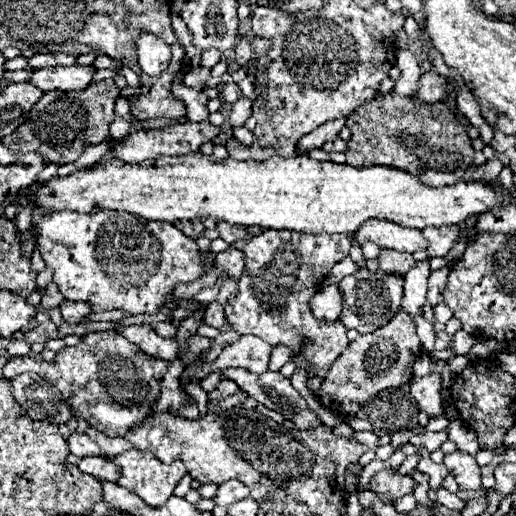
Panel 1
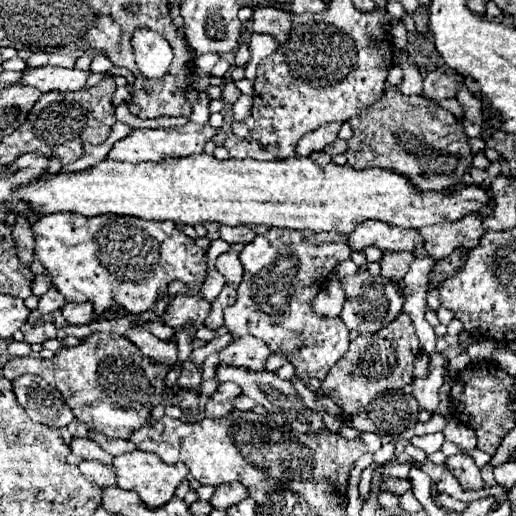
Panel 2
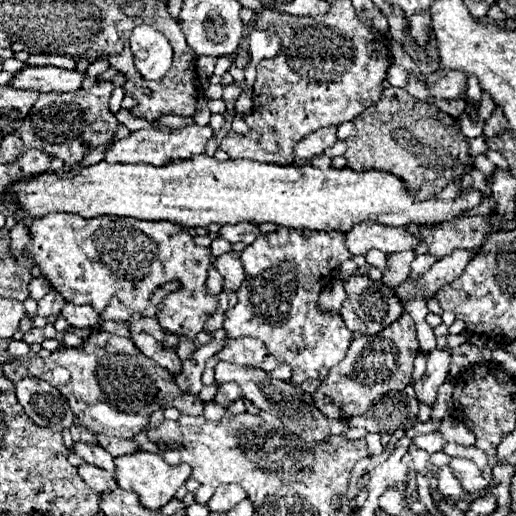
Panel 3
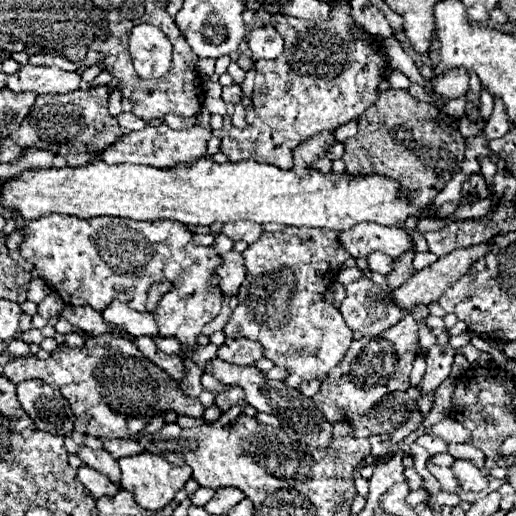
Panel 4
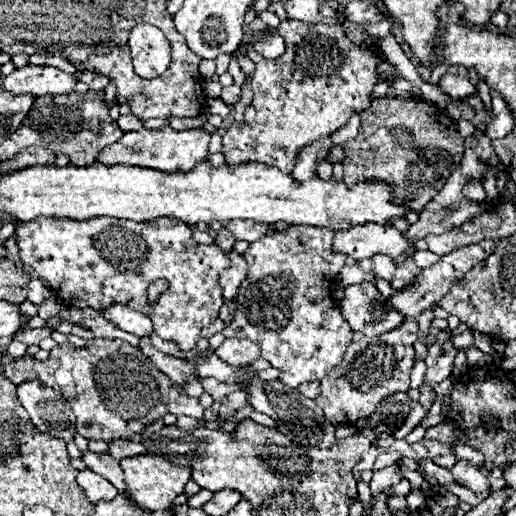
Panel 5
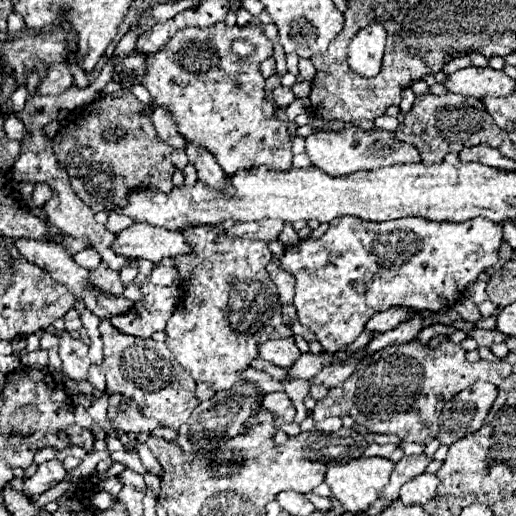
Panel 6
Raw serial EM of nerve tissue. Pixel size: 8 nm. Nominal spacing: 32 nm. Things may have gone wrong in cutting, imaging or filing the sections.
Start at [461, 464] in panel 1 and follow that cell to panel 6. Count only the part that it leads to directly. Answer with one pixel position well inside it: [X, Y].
[47, 475]

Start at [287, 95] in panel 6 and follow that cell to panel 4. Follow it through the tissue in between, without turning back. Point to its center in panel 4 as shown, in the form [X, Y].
[233, 94]

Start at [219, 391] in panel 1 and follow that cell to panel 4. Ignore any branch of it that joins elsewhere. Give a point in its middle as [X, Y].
[233, 395]

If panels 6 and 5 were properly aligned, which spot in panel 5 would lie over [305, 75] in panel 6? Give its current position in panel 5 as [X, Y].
[210, 75]

